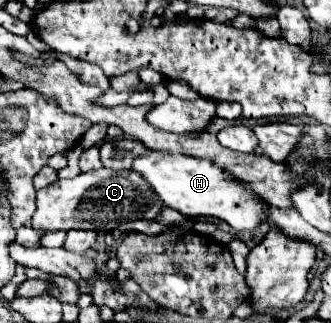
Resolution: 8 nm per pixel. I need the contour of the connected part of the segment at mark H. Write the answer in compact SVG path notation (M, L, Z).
M147 151L143 157L137 157L133 161L131 171L139 173L167 207L183 213L189 219L217 217L229 223L235 233L253 231L255 227L267 221L269 205L263 203L255 193L247 191L243 185L235 183L227 173L223 173L209 161L179 153Z

